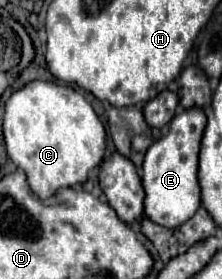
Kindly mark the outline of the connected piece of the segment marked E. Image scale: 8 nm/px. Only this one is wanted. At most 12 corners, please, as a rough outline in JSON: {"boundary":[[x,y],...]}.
{"boundary":[[186,109],[142,163],[144,215],[168,229],[200,207],[202,109]]}

